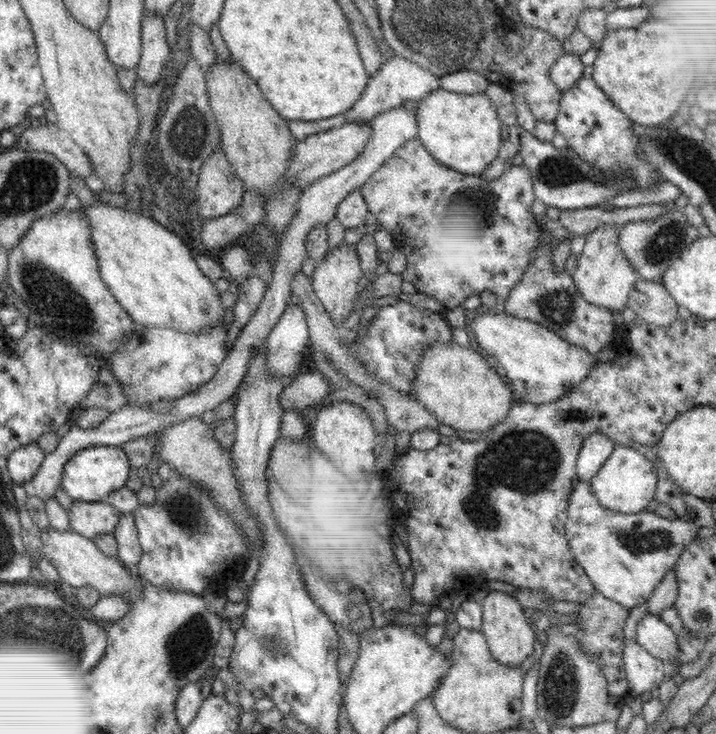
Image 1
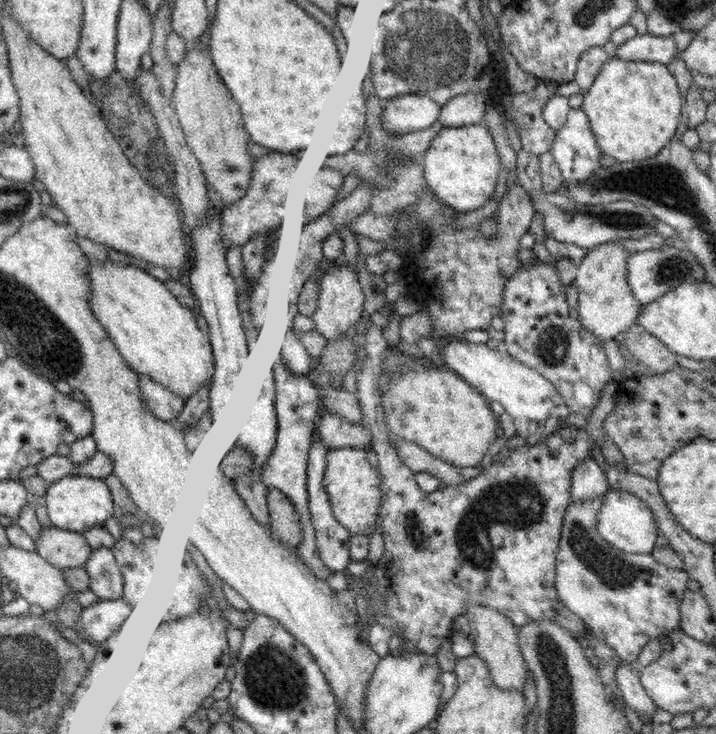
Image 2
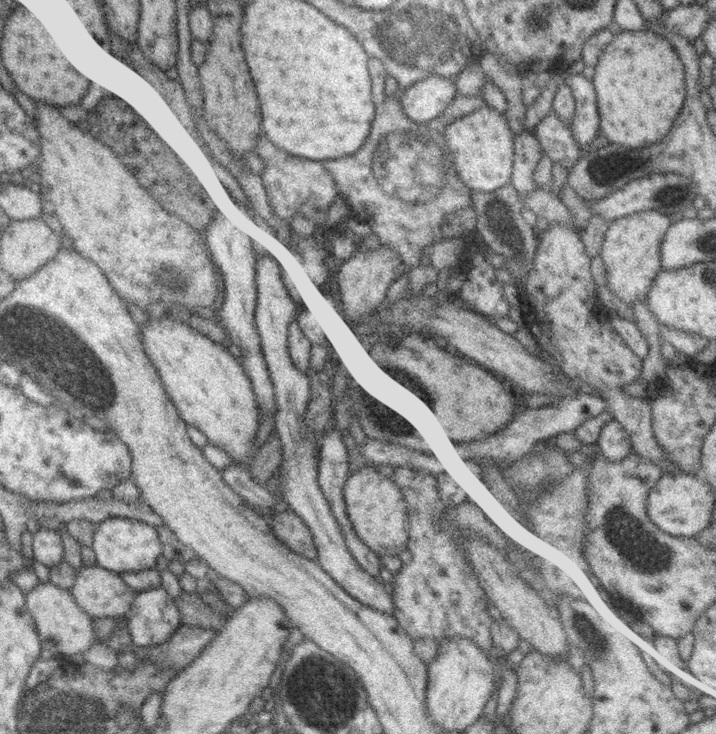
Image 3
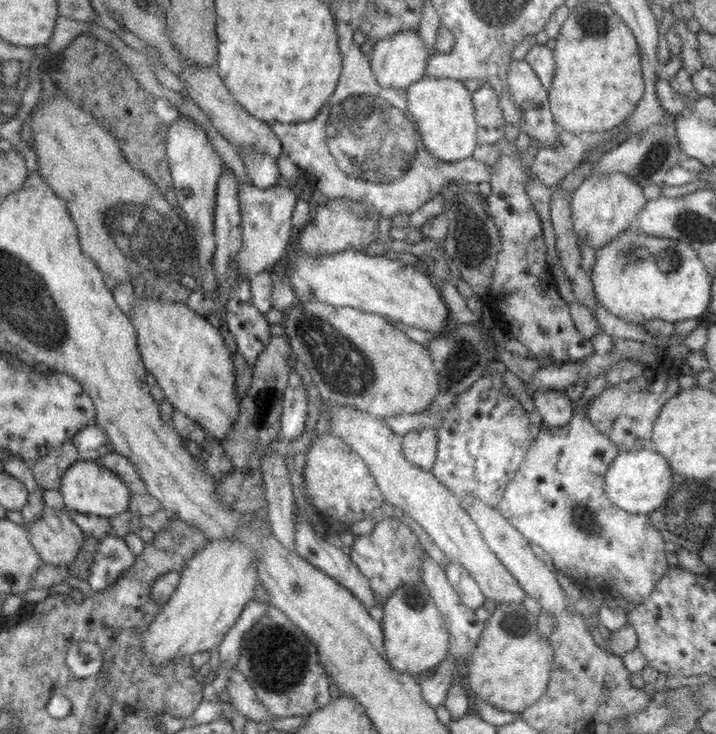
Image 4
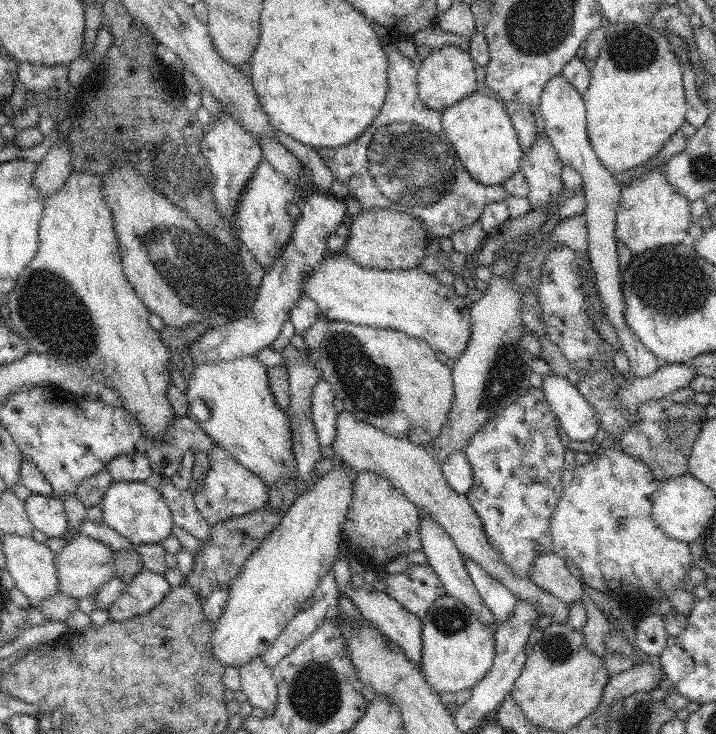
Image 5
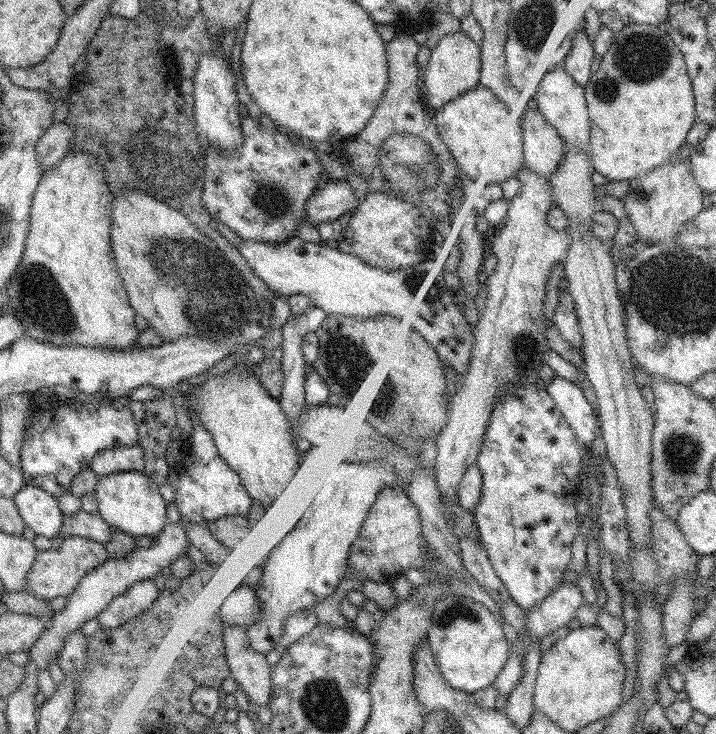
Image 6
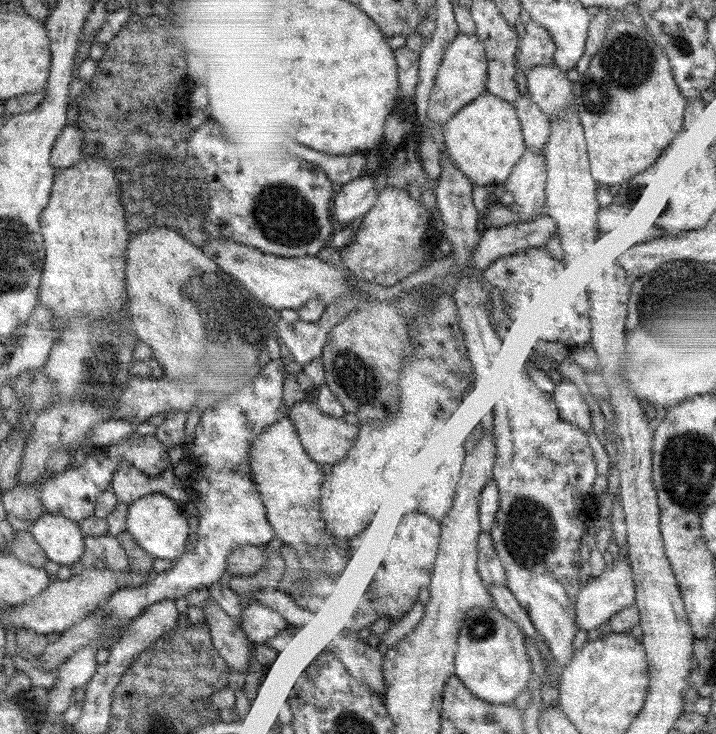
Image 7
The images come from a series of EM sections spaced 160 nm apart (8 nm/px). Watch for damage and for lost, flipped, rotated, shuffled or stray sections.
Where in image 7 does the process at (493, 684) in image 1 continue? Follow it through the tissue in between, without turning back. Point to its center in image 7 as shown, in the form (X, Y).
(602, 690)

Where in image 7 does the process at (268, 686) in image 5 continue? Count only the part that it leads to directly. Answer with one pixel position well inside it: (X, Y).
(232, 646)

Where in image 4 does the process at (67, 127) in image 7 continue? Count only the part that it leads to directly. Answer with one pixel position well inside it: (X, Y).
(6, 171)

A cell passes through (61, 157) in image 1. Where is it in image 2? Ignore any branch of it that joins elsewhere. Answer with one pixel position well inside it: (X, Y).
(12, 162)

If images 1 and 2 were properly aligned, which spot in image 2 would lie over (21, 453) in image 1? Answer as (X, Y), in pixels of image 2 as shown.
(1, 483)

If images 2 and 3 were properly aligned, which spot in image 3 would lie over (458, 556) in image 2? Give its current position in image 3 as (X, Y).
(489, 557)

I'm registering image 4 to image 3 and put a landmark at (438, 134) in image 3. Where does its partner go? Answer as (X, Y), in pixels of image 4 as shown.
(396, 105)

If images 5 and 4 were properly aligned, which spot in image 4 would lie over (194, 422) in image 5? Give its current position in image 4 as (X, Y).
(157, 400)

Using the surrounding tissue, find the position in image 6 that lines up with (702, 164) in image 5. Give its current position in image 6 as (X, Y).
(710, 169)

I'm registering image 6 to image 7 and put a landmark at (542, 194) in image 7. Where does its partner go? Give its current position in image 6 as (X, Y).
(544, 190)

